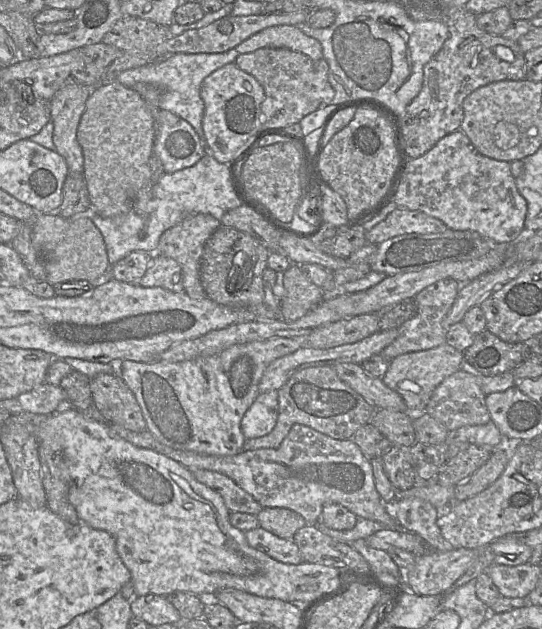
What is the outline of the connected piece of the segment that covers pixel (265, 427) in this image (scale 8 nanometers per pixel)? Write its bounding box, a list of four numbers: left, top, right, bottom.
[240,390,278,439]

